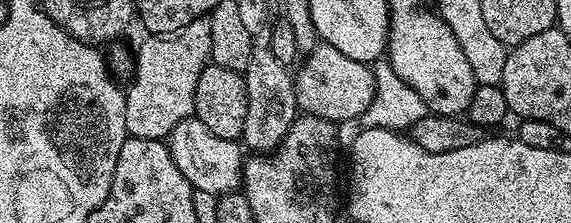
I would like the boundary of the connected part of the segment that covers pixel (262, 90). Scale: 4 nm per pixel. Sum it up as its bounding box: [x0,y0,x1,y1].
[241,28,299,155]

